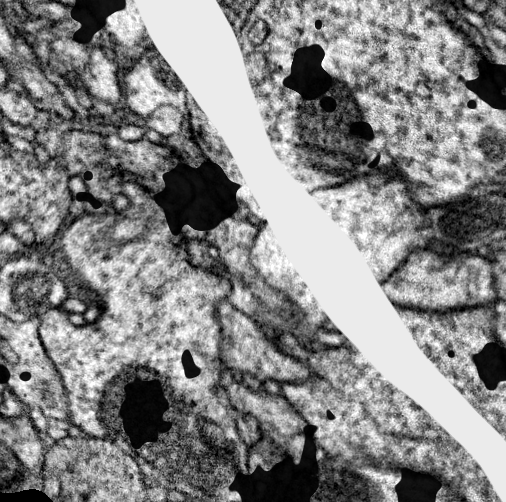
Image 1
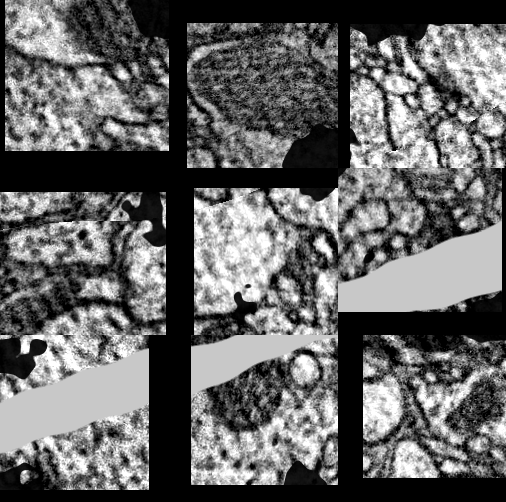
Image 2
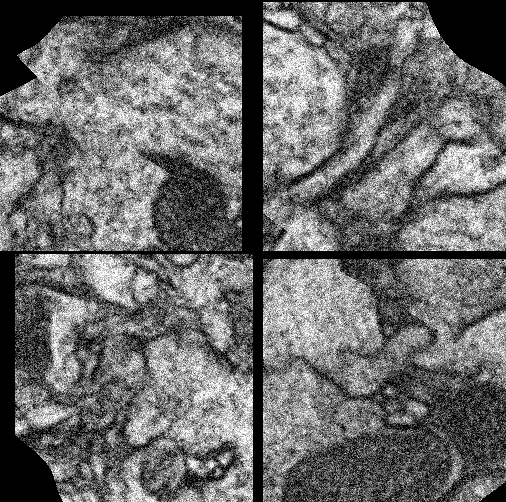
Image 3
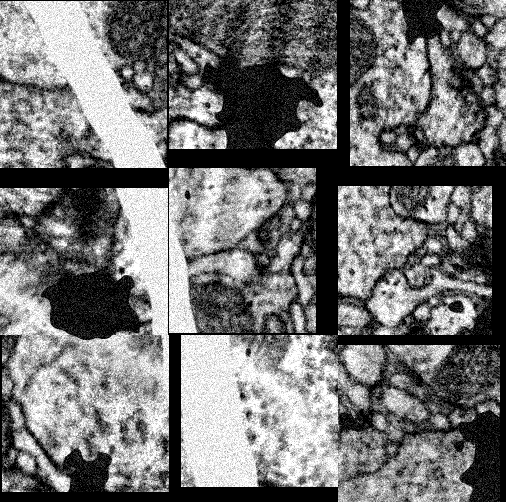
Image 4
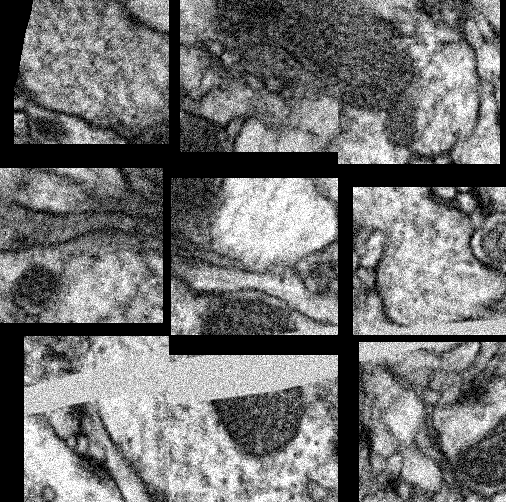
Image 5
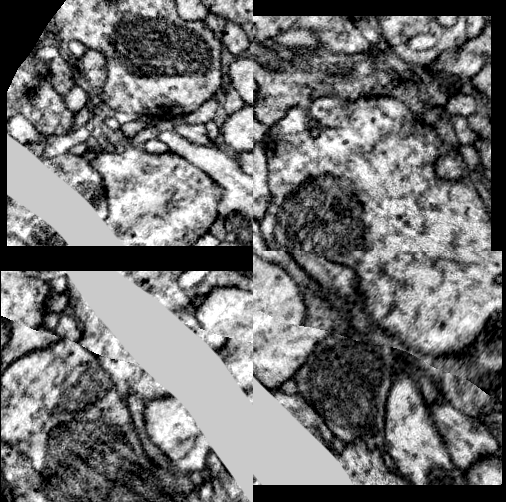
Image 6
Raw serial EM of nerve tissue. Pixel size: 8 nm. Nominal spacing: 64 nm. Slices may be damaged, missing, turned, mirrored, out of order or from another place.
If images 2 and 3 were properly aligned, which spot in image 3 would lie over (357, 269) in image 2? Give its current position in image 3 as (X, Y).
(154, 356)

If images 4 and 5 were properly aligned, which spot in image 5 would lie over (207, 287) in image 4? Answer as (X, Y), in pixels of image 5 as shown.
(253, 304)

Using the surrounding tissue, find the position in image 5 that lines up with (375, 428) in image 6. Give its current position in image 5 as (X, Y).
(142, 138)

